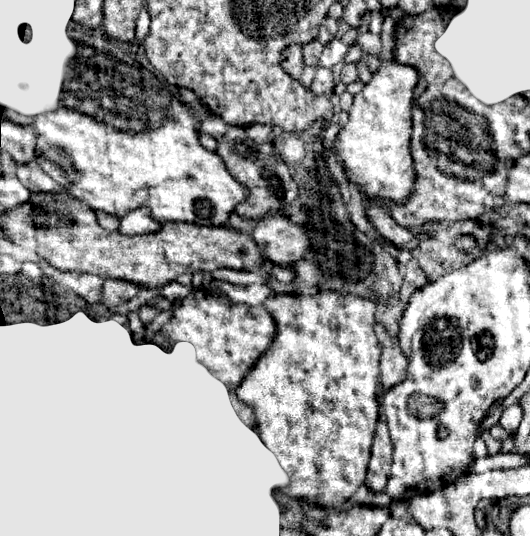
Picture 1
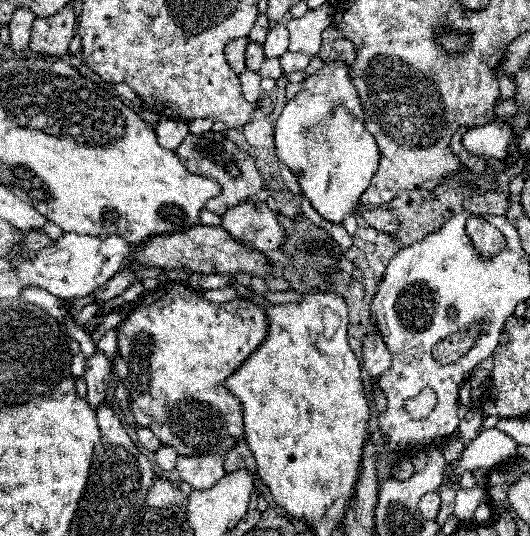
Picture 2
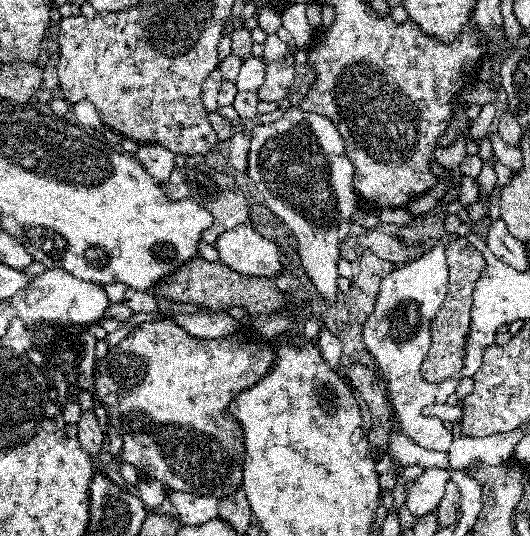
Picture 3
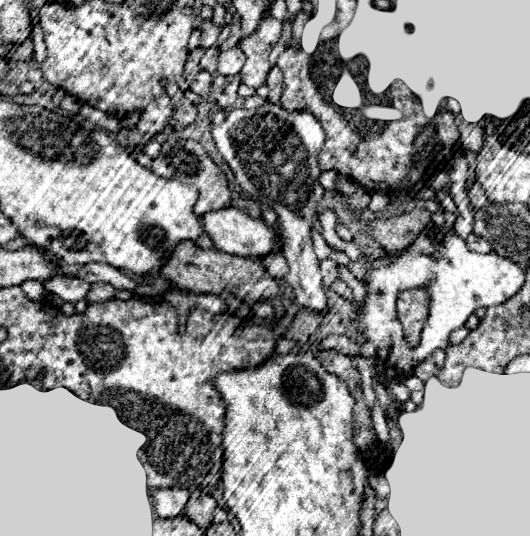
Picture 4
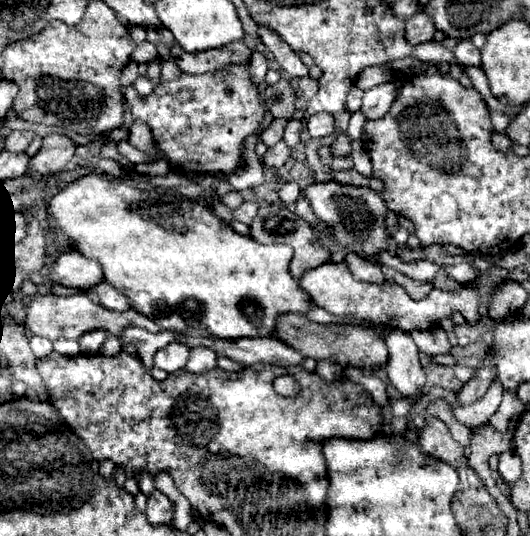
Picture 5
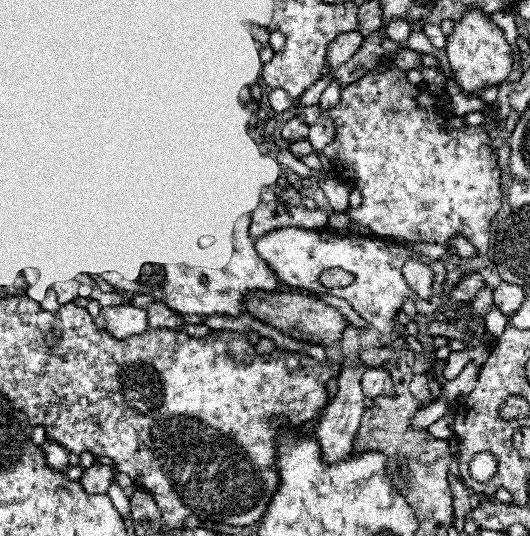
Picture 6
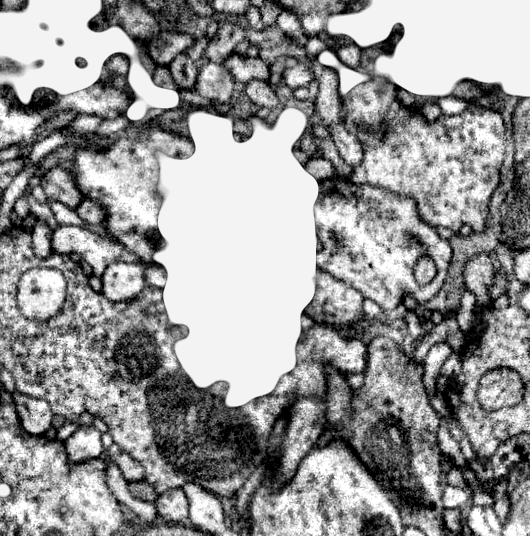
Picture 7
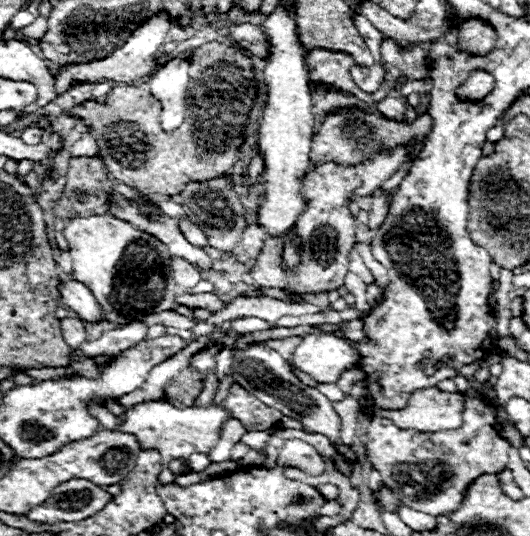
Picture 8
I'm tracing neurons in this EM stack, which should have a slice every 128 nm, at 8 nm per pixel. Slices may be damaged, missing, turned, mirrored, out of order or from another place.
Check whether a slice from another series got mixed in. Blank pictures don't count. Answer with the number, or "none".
8

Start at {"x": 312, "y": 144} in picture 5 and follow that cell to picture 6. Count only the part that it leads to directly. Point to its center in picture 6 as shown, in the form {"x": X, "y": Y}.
{"x": 310, "y": 115}

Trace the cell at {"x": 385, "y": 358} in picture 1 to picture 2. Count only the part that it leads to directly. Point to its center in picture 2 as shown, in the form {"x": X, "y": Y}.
{"x": 377, "y": 359}

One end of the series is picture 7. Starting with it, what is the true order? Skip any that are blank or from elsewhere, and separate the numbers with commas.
7, 6, 5, 4, 3, 2, 1

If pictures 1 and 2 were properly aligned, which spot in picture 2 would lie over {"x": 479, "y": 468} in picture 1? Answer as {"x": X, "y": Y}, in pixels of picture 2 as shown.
{"x": 463, "y": 439}

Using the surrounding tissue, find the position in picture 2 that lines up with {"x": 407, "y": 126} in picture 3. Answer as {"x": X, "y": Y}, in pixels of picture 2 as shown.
{"x": 432, "y": 102}

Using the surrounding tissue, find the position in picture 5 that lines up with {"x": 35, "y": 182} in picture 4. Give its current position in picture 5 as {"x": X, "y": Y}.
{"x": 120, "y": 250}

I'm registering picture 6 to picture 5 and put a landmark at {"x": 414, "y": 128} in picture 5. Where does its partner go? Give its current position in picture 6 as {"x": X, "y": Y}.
{"x": 369, "y": 102}

